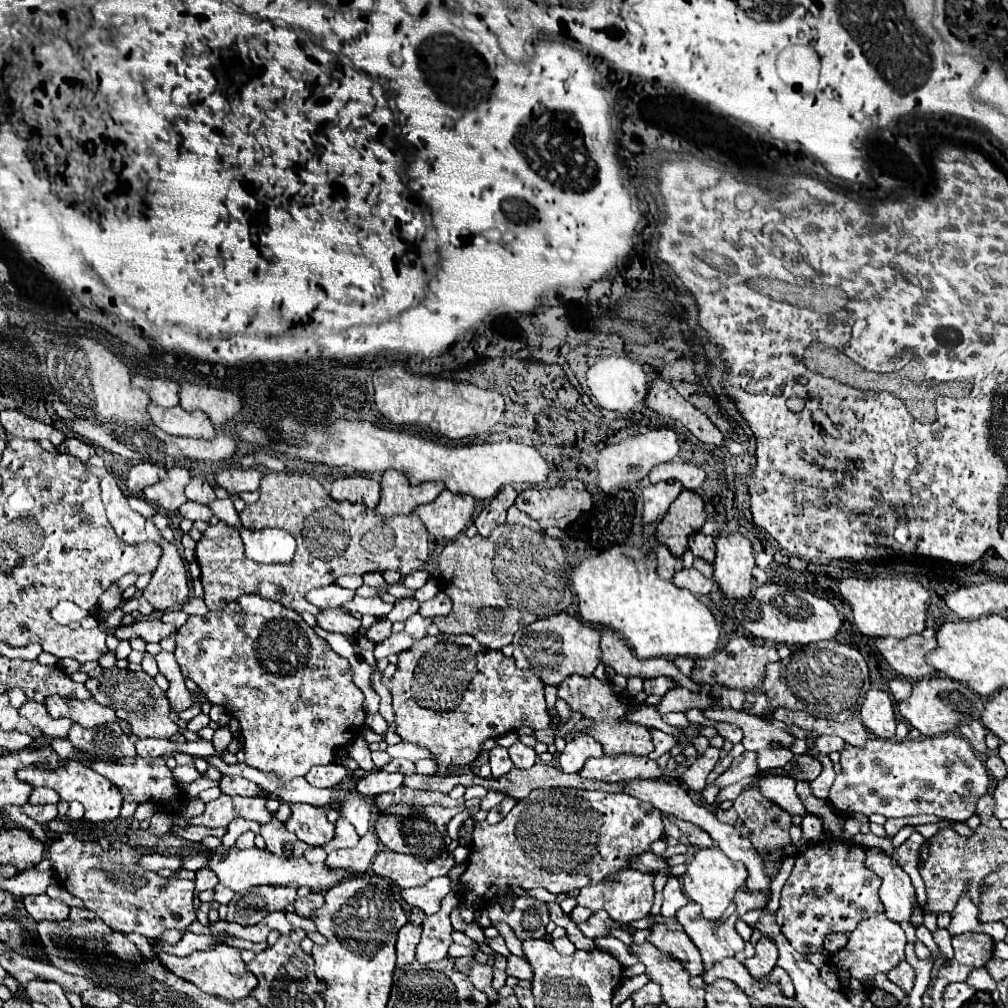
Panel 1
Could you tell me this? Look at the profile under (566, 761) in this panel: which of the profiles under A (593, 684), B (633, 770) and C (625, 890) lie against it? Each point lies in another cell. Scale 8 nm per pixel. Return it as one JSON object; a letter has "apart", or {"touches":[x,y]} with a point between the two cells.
{"A":{"touches":[595,740]},"B":{"touches":[588,758]},"C":"apart"}

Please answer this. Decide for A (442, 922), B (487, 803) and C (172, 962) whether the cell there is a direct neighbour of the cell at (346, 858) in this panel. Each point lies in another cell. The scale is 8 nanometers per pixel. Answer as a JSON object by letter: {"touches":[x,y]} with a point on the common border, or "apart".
{"A":"apart","B":"apart","C":"apart"}

